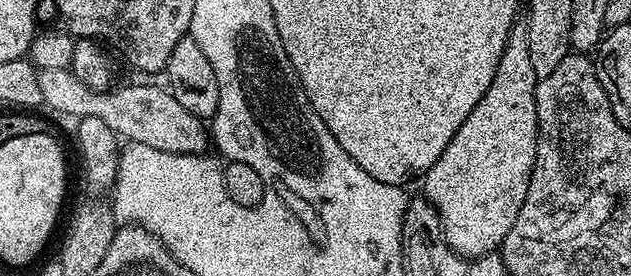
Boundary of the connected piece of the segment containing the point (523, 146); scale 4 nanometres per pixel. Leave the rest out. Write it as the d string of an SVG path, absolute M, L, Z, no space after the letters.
M519 22L512 28L505 42L501 62L497 62L497 74L493 74L493 82L489 90L485 90L485 98L481 98L477 106L473 106L473 114L469 114L469 118L461 122L461 130L457 130L449 146L441 150L441 158L437 158L437 162L433 162L433 166L422 177L422 195L437 210L445 238L458 256L478 258L502 249L509 230L513 230L513 222L517 222L517 214L521 214L539 141L536 83L533 61L529 58L527 25Z

